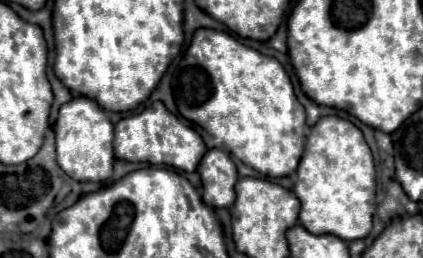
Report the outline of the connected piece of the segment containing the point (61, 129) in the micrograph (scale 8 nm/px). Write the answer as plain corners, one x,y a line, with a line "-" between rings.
73,97
61,105
53,127
57,139
57,163
75,181
105,181
113,175
113,125
107,113
87,97

